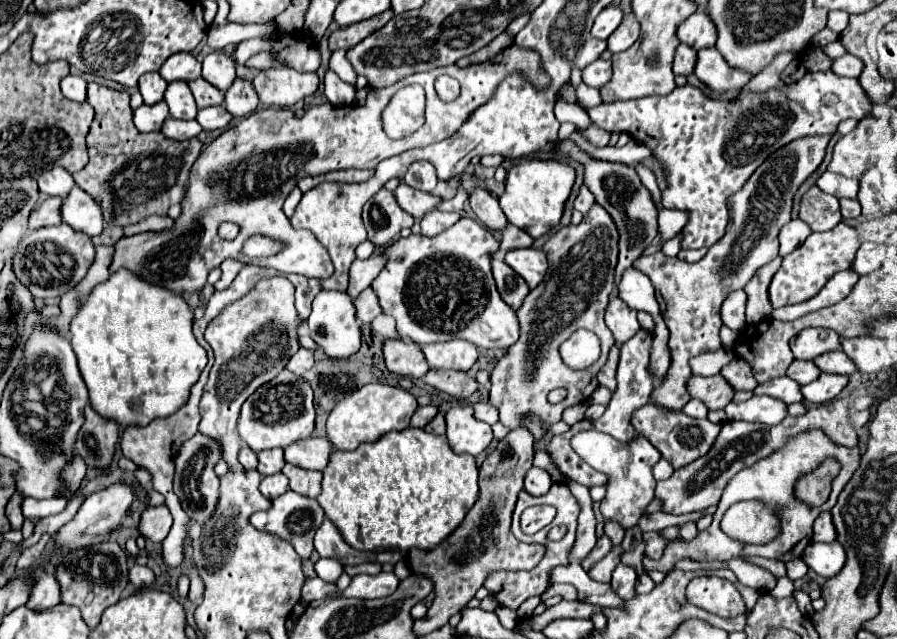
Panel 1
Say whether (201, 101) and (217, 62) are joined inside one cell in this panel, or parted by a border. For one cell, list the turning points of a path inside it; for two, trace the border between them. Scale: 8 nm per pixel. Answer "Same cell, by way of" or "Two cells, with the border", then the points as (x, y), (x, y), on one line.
Two cells, with the border (201, 76), (206, 81), (208, 81), (210, 85), (216, 87), (217, 90), (225, 92)

